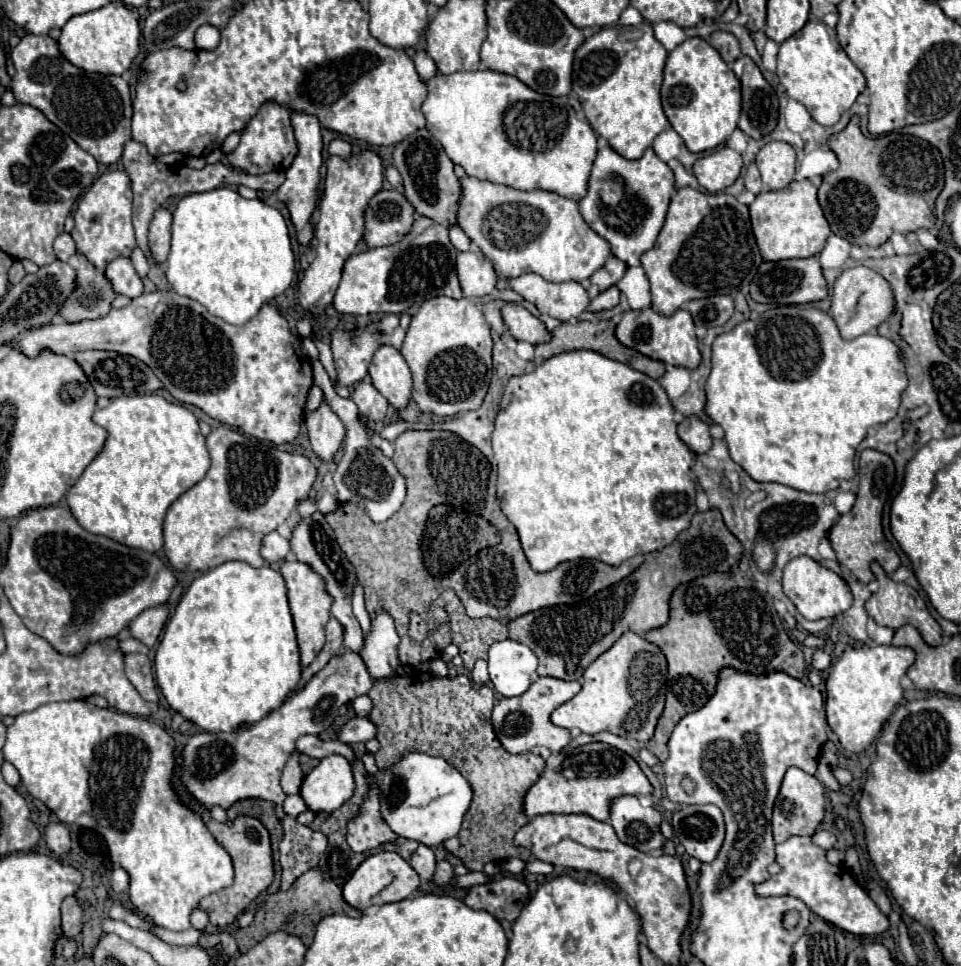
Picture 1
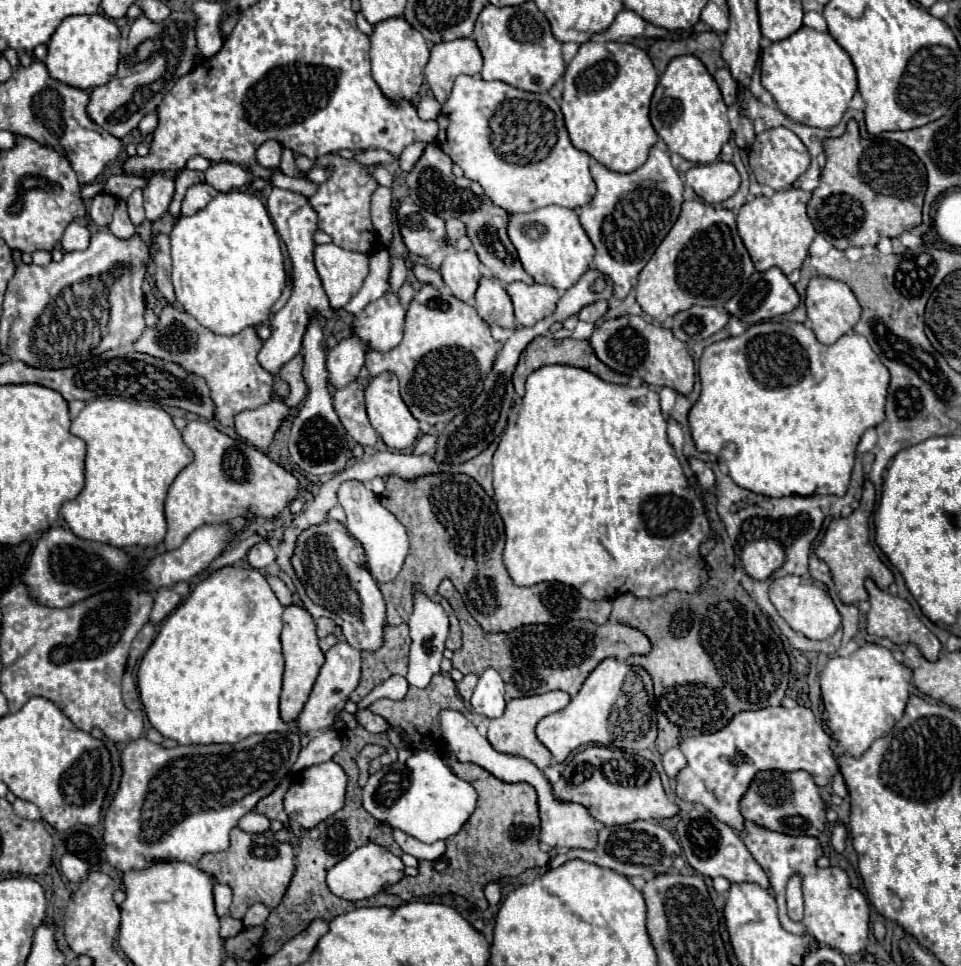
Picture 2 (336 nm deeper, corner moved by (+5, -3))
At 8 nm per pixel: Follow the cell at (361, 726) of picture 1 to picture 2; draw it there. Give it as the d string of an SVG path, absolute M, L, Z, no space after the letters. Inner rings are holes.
M325 730L325 732L313 734L309 744L305 748L301 748L299 758L293 766L293 772L299 772L299 770L315 766L315 764L323 764L323 762L331 760L339 750L341 750L341 738L335 730Z

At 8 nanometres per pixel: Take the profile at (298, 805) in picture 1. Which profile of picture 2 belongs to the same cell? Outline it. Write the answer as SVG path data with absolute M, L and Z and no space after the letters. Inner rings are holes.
M249 812L249 814L245 814L245 816L241 818L241 822L239 822L239 828L241 828L241 830L253 832L253 834L265 832L265 830L269 830L269 826L271 826L271 820L269 820L267 816L259 814L259 812Z

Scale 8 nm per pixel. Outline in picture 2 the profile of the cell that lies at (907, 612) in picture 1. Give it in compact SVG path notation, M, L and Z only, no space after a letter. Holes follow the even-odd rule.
M867 578L865 588L869 592L871 610L867 612L867 632L873 636L885 636L895 644L913 642L917 646L941 644L937 636L915 616L911 604L899 596L893 596Z

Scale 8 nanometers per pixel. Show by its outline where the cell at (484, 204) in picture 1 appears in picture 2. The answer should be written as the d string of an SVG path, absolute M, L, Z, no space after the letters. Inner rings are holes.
M545 206L527 214L511 214L507 224L507 236L513 242L525 272L537 284L549 284L557 290L573 286L589 268L595 248L579 224L575 210L563 206Z

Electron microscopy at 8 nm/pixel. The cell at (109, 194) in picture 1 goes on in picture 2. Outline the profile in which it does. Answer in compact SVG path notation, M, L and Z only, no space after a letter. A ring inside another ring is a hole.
M97 194L91 200L91 206L89 206L87 214L89 214L91 222L95 222L97 226L109 226L117 204L119 204L117 196L113 196L113 194Z

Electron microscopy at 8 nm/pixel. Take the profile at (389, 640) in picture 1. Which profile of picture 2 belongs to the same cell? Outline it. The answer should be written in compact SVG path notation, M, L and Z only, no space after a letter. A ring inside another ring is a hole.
M327 520L319 526L303 530L291 562L297 570L299 580L305 584L307 596L315 604L323 604L343 620L343 636L353 648L375 652L383 646L383 628L387 620L385 598L373 576L363 566L365 554L361 550L361 544L341 522Z

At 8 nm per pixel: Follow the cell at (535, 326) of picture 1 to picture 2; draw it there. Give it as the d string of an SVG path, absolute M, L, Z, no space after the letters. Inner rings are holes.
M481 278L475 300L475 308L487 324L497 324L501 328L517 328L513 302L505 286L497 278Z

